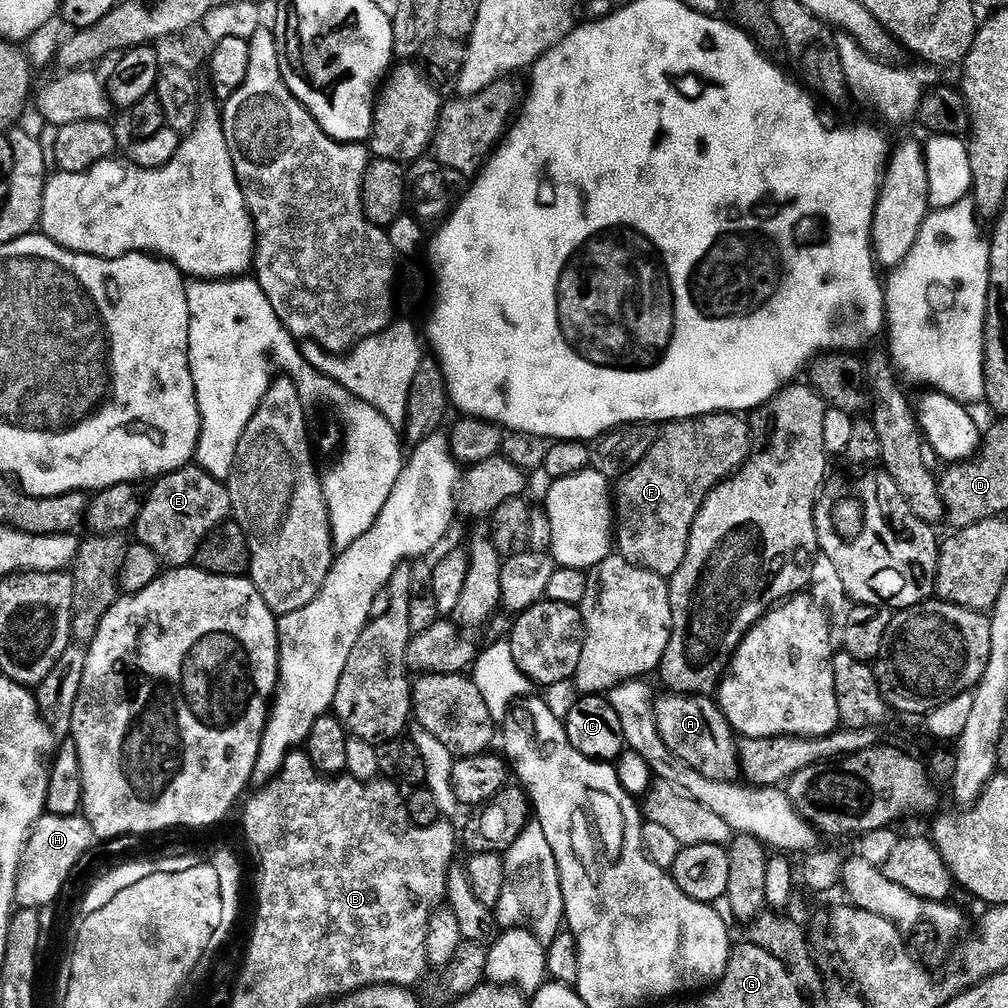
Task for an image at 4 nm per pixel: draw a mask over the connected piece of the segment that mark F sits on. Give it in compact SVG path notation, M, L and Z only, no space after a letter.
M712 412L708 416L694 416L690 420L672 422L676 428L688 428L688 436L668 436L664 444L668 444L668 448L676 448L676 444L680 444L680 448L688 448L688 460L692 460L692 452L696 452L696 464L700 464L700 468L696 468L696 472L633 472L628 468L623 473L620 485L614 488L614 544L619 555L647 572L665 578L671 578L678 566L682 566L692 523L708 493L721 480L727 480L732 473L739 472L754 448L749 421L731 412Z

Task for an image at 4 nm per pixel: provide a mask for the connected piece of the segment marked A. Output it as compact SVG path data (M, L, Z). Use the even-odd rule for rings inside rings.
M664 694L654 704L657 730L668 751L677 759L700 771L708 779L724 780L728 763L735 759L736 744L733 740L734 729L712 696L682 696Z

